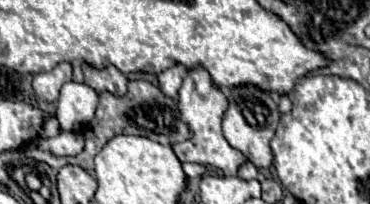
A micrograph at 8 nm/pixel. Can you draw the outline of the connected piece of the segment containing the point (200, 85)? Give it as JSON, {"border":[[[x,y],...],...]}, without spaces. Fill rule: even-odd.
{"border":[[[192,67],[192,69],[186,71],[178,95],[180,95],[178,101],[180,101],[182,119],[194,131],[194,139],[188,139],[184,143],[176,143],[172,147],[176,157],[182,163],[190,161],[190,163],[200,163],[200,165],[210,165],[214,169],[220,169],[224,175],[236,175],[240,165],[246,161],[246,157],[238,149],[230,147],[230,143],[222,135],[220,121],[222,121],[222,115],[224,115],[226,105],[228,105],[226,95],[218,87],[214,87],[214,83],[210,79],[210,73],[204,67]]]}

